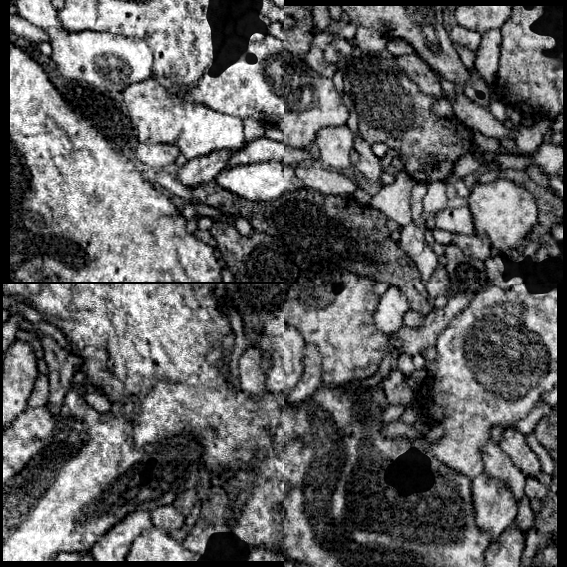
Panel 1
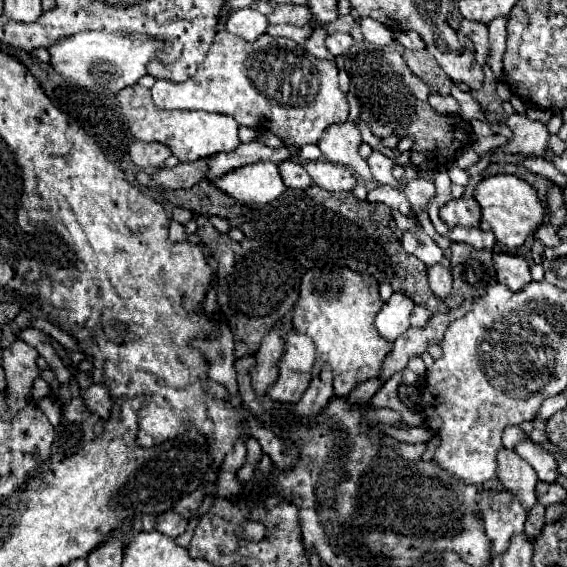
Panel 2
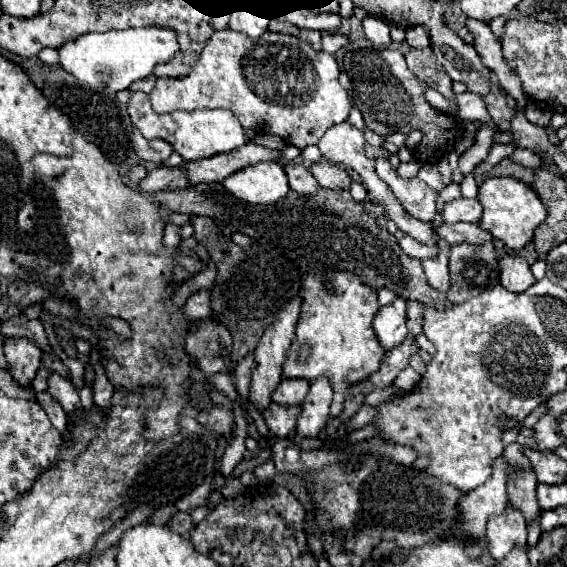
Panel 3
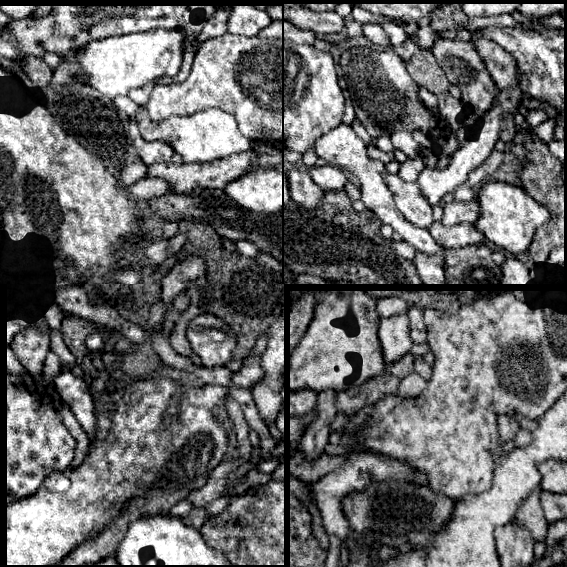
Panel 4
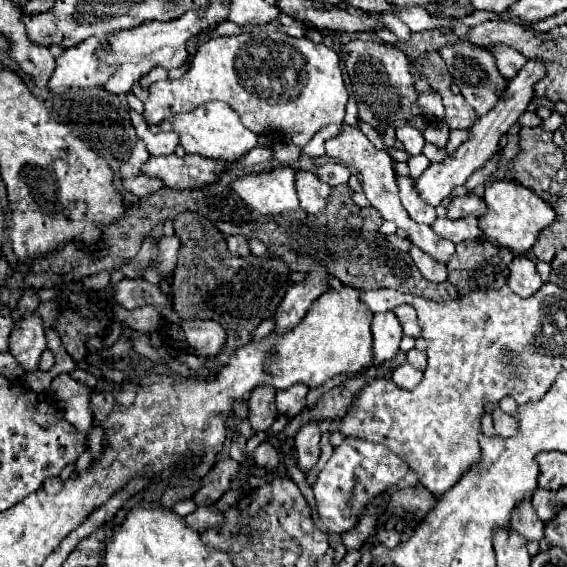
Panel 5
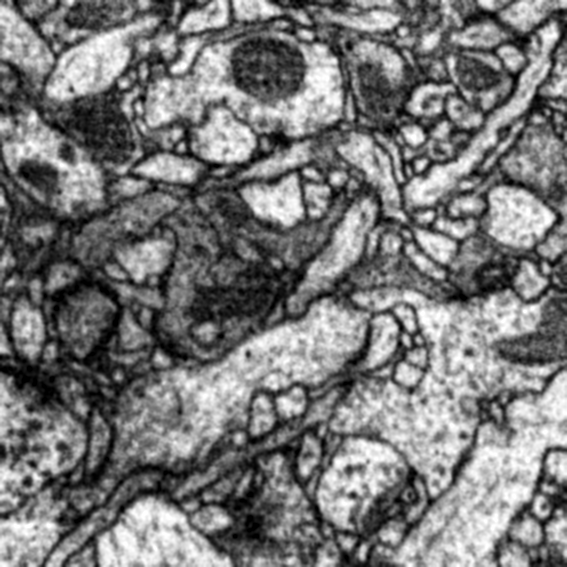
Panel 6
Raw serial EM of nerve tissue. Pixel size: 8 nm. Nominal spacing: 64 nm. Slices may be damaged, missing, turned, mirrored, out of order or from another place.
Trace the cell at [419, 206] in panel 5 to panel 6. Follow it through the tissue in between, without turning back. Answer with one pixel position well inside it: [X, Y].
[425, 217]

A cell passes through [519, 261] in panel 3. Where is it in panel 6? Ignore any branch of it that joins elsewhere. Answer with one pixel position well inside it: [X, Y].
[530, 284]

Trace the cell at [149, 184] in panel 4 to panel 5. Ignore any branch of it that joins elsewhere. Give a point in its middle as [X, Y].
[142, 186]

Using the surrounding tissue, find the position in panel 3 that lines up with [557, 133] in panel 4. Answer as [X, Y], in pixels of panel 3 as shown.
[560, 130]

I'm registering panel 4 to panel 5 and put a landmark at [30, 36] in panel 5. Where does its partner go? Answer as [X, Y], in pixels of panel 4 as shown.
[28, 42]

